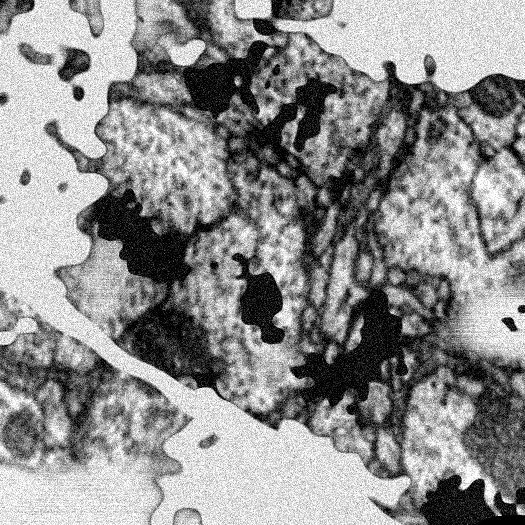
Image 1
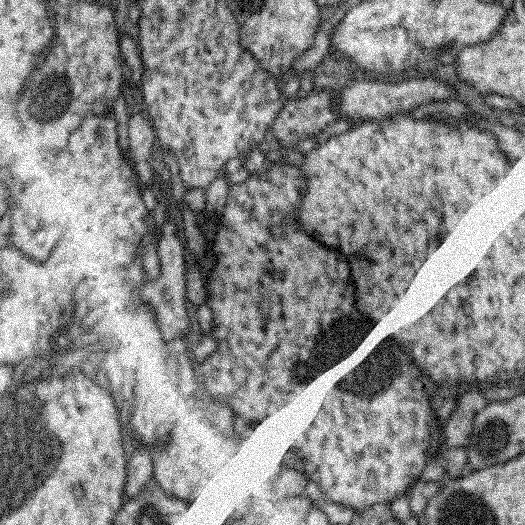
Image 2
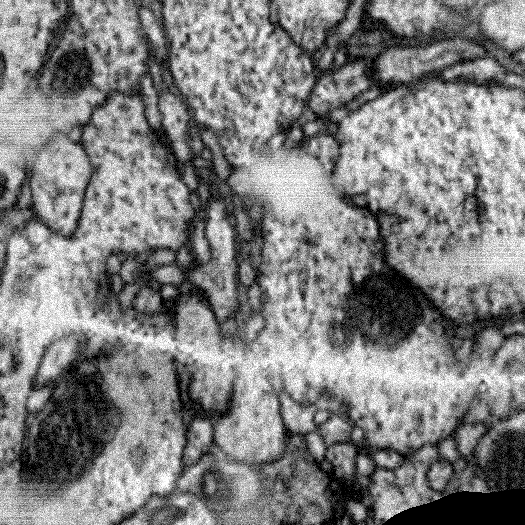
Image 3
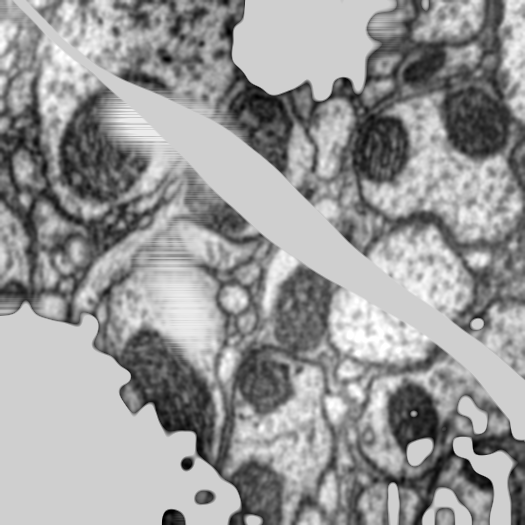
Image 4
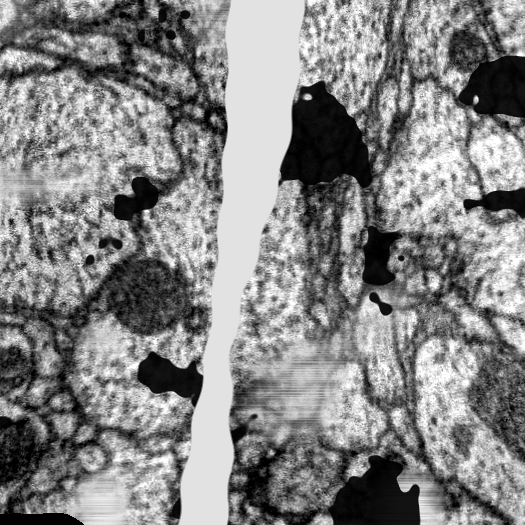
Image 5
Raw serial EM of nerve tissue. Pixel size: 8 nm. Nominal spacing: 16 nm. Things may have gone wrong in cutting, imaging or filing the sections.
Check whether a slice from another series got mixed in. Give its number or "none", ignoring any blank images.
4

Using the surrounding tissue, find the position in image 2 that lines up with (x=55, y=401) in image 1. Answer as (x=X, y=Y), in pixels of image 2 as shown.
(x=465, y=408)

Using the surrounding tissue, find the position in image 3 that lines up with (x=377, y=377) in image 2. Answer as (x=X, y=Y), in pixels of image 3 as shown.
(x=403, y=326)

